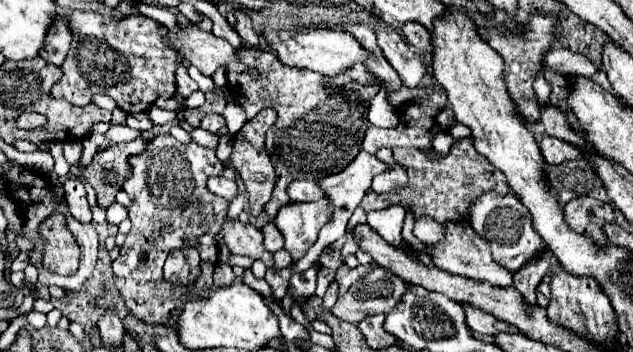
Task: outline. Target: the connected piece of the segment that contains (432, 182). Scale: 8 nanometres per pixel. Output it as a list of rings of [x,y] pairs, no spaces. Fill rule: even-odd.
[[[470,137],[456,141],[450,153],[444,157],[438,157],[434,149],[430,153],[422,153],[422,149],[396,147],[394,161],[406,167],[408,185],[402,191],[398,189],[390,193],[366,193],[366,197],[360,203],[364,211],[378,211],[390,205],[402,205],[404,209],[410,209],[414,213],[414,219],[420,219],[426,215],[446,225],[446,221],[468,221],[470,207],[474,205],[474,201],[478,201],[480,195],[490,191],[498,195],[510,193],[510,189],[506,187],[506,177],[502,177],[502,173],[498,173],[498,169],[494,169],[490,161],[486,161],[482,155],[476,153]]]

